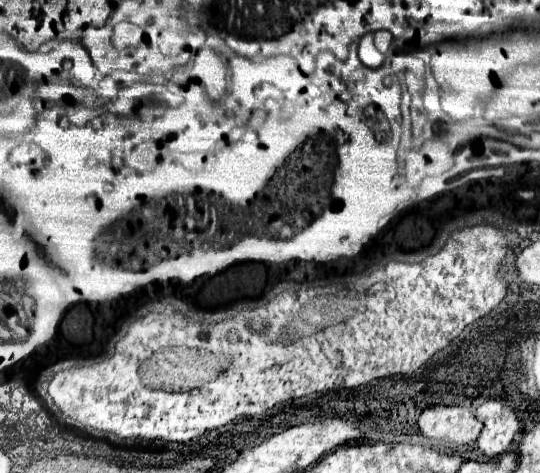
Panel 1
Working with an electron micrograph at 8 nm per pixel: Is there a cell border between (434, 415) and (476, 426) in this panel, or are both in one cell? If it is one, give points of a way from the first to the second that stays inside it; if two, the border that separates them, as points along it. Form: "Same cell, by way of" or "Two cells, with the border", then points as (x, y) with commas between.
Same cell, by way of (465, 435), (476, 428)

